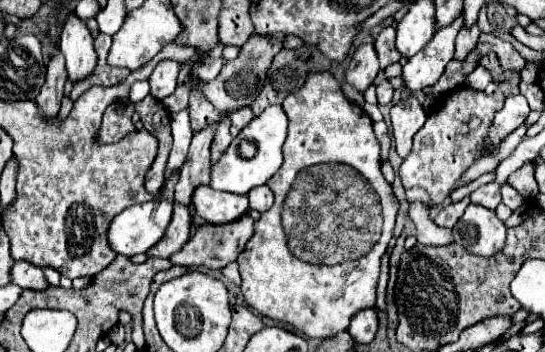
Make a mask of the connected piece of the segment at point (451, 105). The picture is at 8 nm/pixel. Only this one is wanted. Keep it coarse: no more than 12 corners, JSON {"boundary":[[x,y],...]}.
{"boundary":[[460,85],[438,99],[400,165],[434,205],[494,149],[504,93]]}

